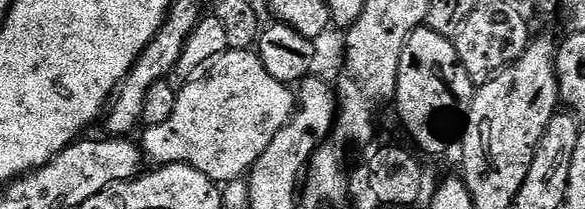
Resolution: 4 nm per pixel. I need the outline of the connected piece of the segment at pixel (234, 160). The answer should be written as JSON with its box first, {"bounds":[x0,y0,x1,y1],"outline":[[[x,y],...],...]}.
{"bounds":[140,49,295,185],"outline":[[[227,49],[205,73],[178,91],[172,113],[163,123],[144,130],[140,150],[147,160],[155,159],[155,164],[186,163],[225,185],[249,172],[295,107],[291,88],[264,69],[258,54],[250,49]]]}

